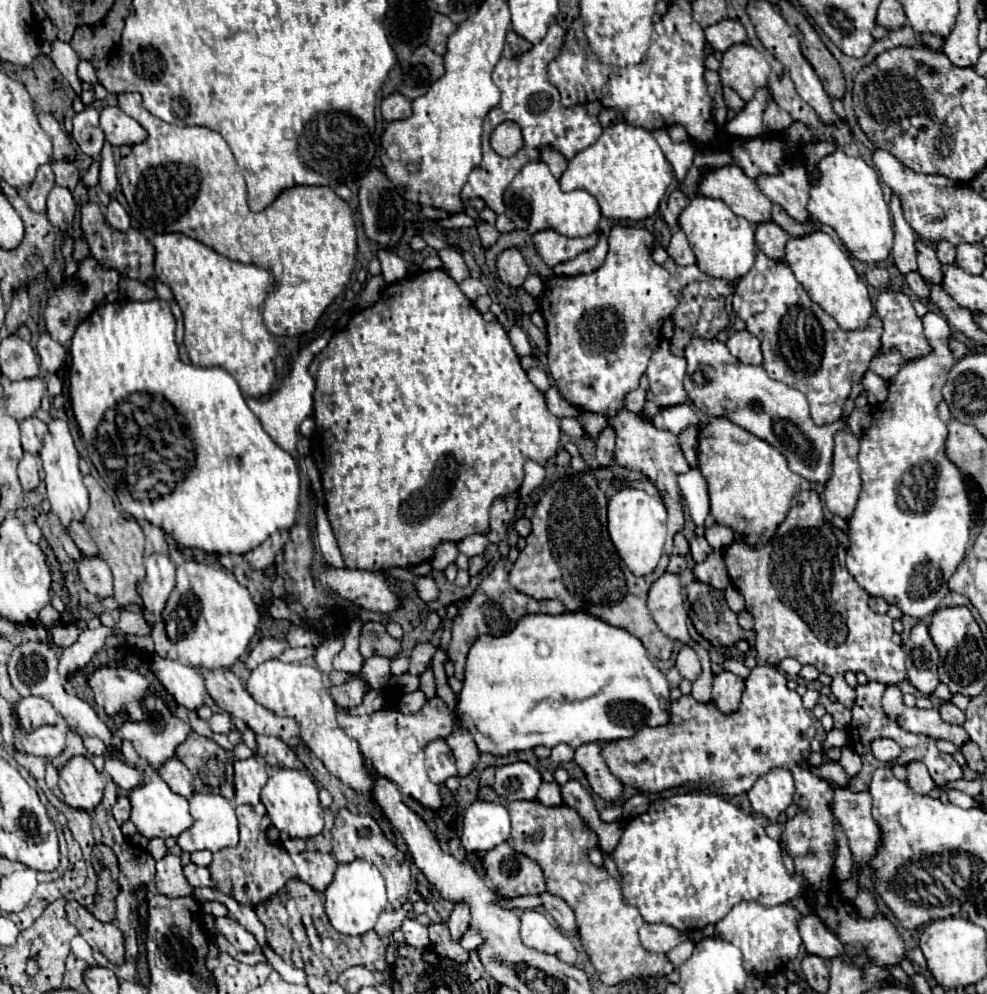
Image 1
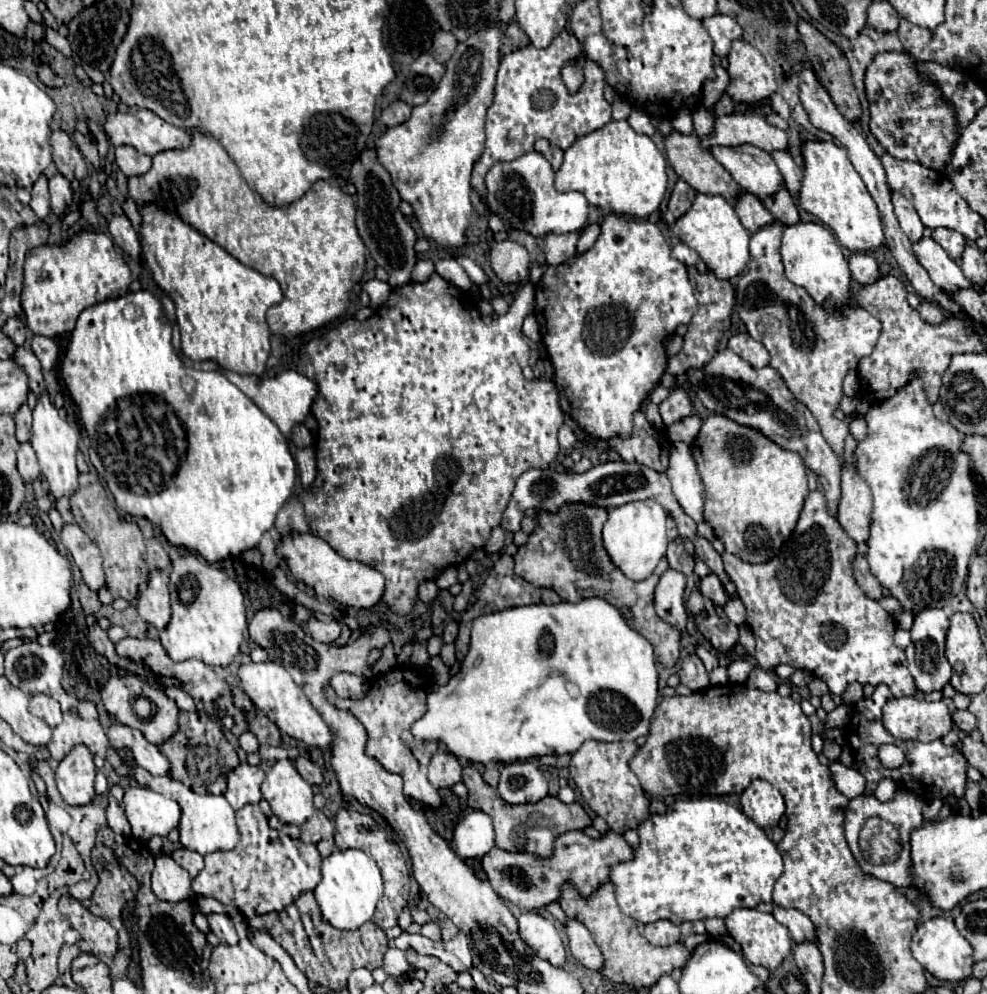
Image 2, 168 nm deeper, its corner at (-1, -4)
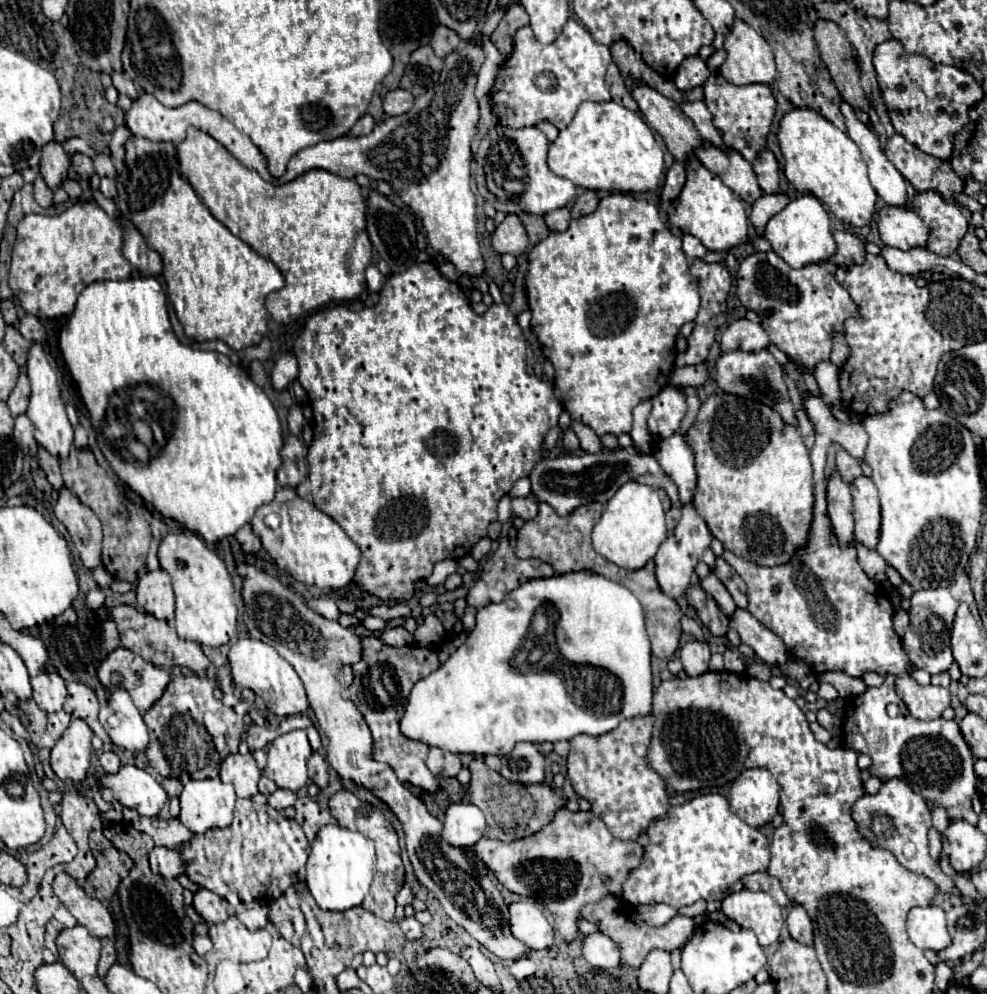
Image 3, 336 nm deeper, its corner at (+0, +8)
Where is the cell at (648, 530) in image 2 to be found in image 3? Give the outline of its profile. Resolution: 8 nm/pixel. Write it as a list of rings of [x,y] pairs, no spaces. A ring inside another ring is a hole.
[[[626,482],[606,504],[606,512],[592,530],[592,544],[598,554],[626,570],[640,570],[654,558],[658,546],[666,538],[664,508],[658,492],[652,486]]]

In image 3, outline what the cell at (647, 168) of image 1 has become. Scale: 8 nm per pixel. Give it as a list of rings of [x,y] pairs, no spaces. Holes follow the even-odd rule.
[[[582,102],[576,110],[570,126],[566,126],[558,138],[550,144],[548,166],[556,176],[562,176],[586,190],[608,190],[608,192],[646,192],[654,190],[664,175],[665,166],[662,148],[658,146],[648,124],[632,110],[616,102]]]

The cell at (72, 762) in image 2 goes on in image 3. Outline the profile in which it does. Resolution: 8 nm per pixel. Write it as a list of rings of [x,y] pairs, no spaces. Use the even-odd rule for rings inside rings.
[[[80,718],[70,722],[50,754],[50,766],[60,780],[80,782],[86,776],[92,754],[92,730]]]

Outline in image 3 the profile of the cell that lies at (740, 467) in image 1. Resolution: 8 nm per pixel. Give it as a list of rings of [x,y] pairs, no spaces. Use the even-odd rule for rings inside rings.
[[[720,392],[720,394],[712,394],[698,410],[698,416],[692,424],[692,428],[686,432],[686,442],[688,446],[692,448],[694,452],[694,460],[696,460],[696,492],[694,492],[694,508],[696,512],[706,520],[710,532],[714,538],[718,538],[726,550],[746,558],[748,562],[754,562],[758,566],[782,566],[786,562],[790,562],[796,554],[796,550],[800,550],[802,546],[806,546],[808,542],[808,536],[810,536],[810,522],[814,518],[814,480],[812,480],[812,462],[810,462],[810,450],[804,446],[802,442],[802,436],[800,432],[786,424],[780,414],[776,410],[772,410],[770,406],[762,404],[762,402],[754,402],[754,400],[748,400],[748,398],[742,398],[742,396],[736,396],[736,394],[726,394],[726,392]]]

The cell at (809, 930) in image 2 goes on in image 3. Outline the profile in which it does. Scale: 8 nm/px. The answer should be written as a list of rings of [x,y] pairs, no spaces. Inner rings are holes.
[[[768,872],[746,874],[746,878],[742,878],[740,882],[742,882],[746,888],[750,888],[750,890],[762,890],[762,892],[768,892],[780,906],[788,906],[788,904],[790,904],[790,900],[788,900],[788,896],[784,894],[780,882],[778,882],[774,876],[770,876]]]

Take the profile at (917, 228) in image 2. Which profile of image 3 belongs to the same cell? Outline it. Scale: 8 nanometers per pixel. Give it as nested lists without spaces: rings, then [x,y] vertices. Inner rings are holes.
[[[840,98],[840,110],[844,114],[848,136],[858,144],[862,158],[868,164],[868,176],[876,194],[890,206],[906,206],[908,202],[906,182],[902,174],[894,168],[894,164],[886,158],[884,150],[880,148],[878,136],[856,118],[852,106],[844,98]]]

